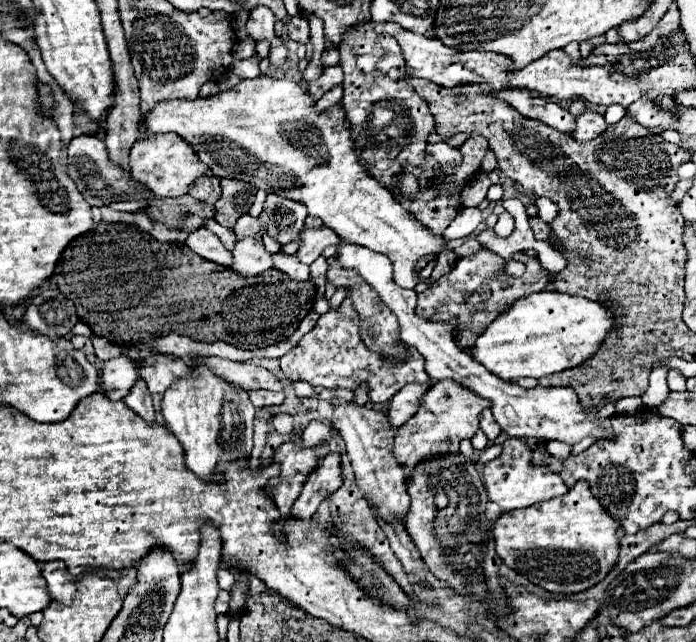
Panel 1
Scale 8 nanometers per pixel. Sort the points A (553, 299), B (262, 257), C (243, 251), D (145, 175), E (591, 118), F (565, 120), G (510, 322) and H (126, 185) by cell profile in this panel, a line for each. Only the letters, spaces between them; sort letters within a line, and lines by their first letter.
A G
B C
D
E
F
H

